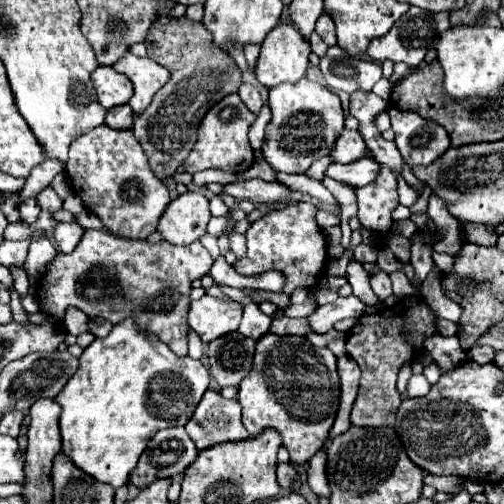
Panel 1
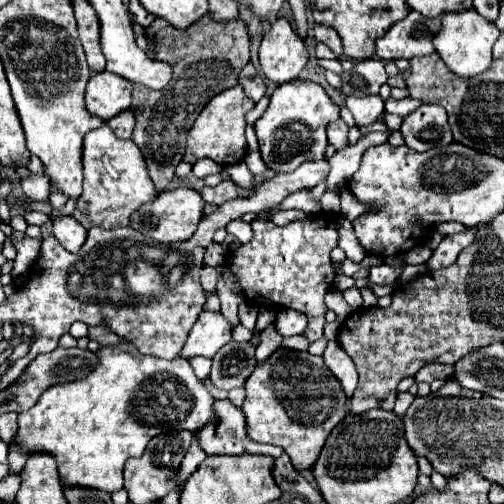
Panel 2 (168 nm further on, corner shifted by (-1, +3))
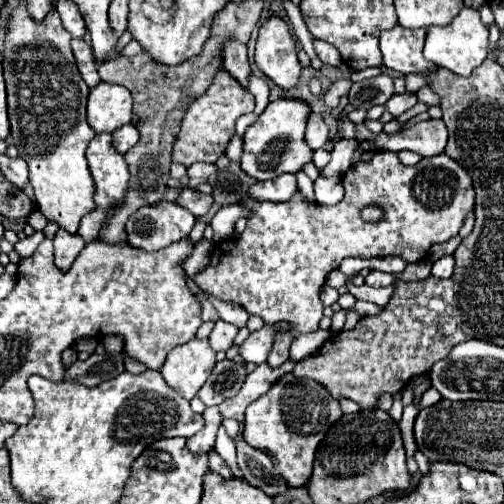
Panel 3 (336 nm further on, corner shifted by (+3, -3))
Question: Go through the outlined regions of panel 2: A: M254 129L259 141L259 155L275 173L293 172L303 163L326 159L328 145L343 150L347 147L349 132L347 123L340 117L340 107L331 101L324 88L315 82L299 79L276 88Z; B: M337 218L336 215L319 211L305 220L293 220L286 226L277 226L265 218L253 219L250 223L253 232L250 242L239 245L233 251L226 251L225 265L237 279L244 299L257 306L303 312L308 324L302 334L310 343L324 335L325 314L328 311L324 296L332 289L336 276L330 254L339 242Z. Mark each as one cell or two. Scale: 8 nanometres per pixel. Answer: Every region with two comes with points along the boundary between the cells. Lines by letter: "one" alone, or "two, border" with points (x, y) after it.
A: two, border (340, 117), (331, 121), (325, 128), (328, 144)
B: one

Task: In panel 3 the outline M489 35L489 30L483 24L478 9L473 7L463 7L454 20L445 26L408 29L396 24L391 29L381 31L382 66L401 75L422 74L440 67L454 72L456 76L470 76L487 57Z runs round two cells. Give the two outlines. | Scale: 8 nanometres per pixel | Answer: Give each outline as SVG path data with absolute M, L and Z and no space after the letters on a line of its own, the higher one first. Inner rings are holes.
M463 7L449 24L427 29L423 56L428 62L434 64L435 68L450 70L460 77L470 76L487 57L489 35L489 30L483 24L478 9Z
M396 24L381 31L382 66L401 75L431 72L434 64L423 56L427 29L408 29Z

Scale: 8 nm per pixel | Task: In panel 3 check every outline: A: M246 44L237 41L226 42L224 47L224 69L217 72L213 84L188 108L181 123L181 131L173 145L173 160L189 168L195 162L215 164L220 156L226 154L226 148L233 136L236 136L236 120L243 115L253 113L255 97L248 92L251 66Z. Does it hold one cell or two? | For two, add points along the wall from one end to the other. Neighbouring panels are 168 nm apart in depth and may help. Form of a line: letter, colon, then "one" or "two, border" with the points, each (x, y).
A: two, border (223, 69), (243, 88), (247, 89)

